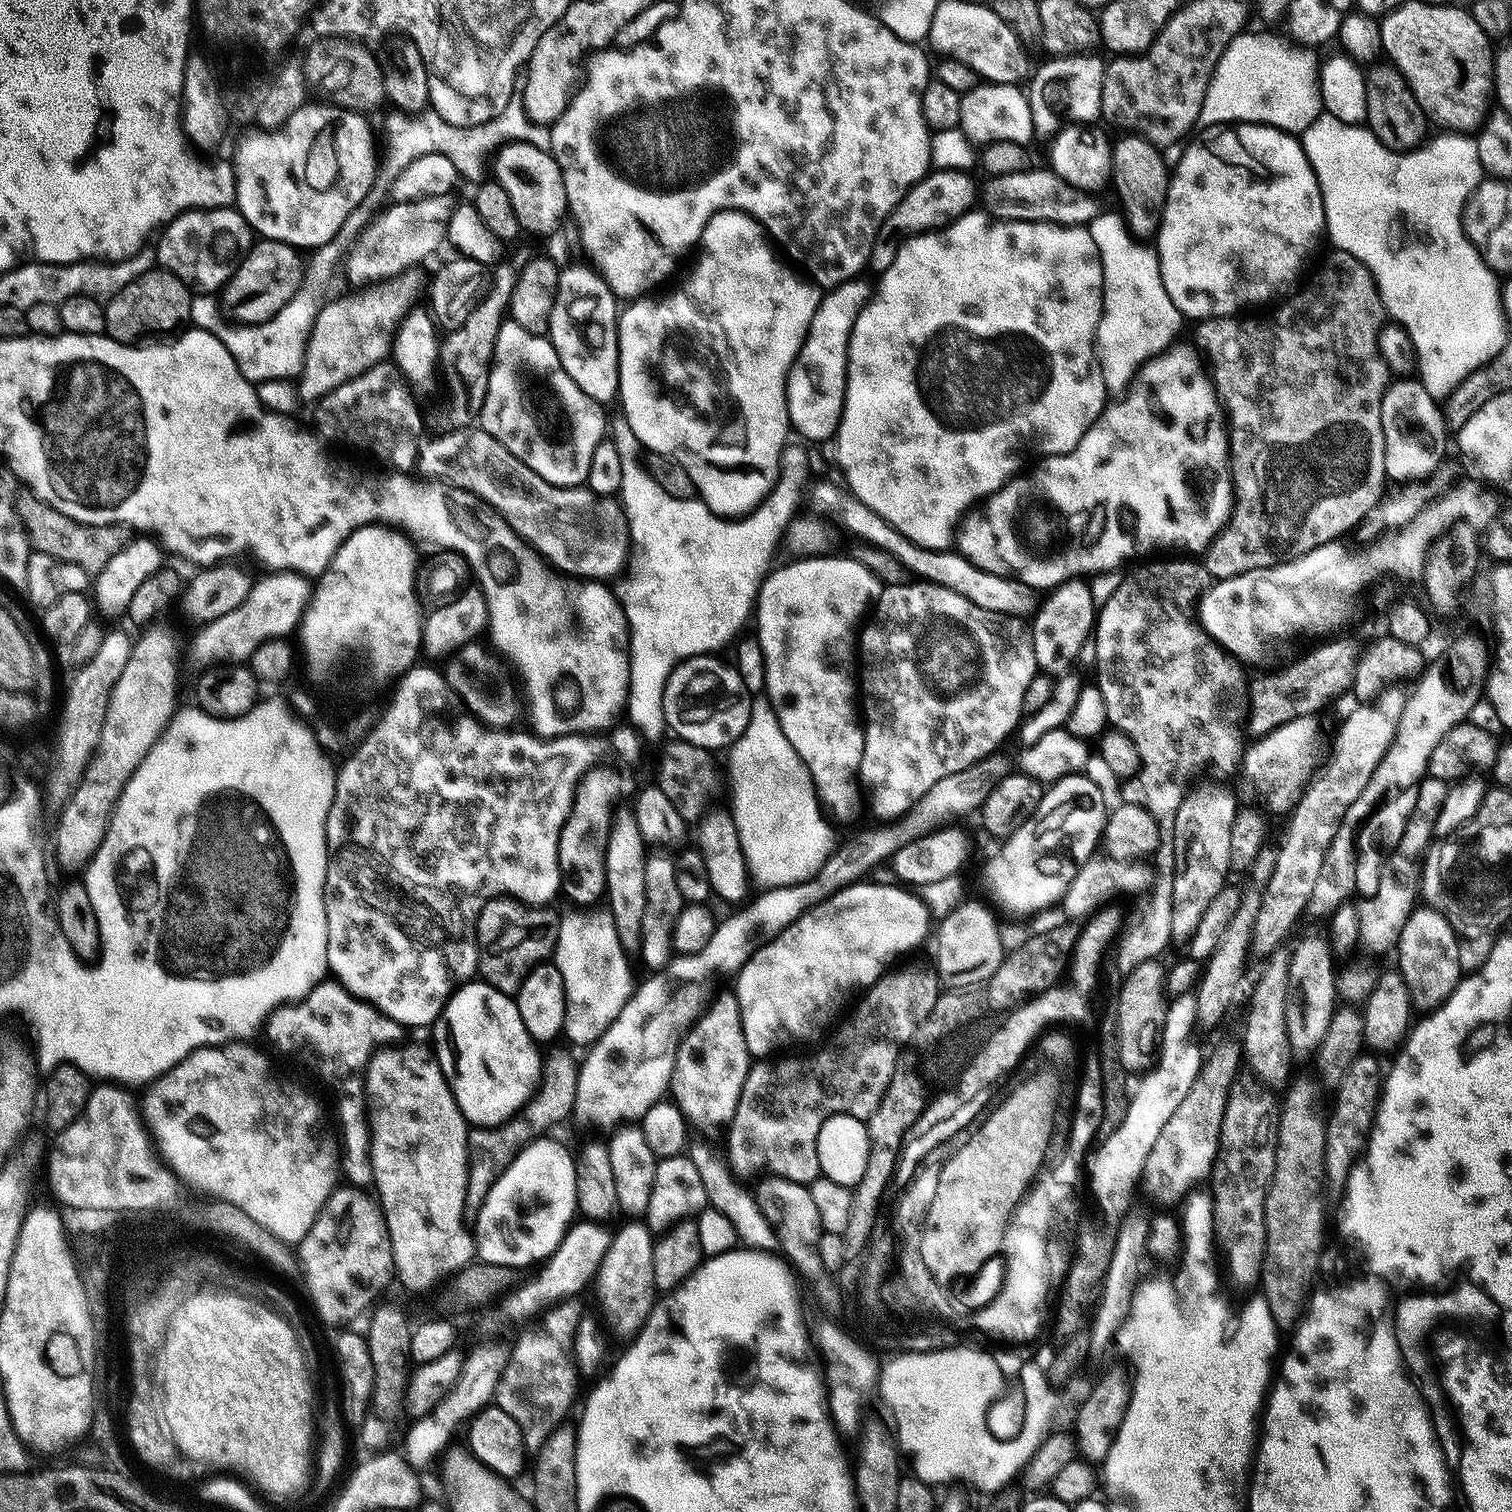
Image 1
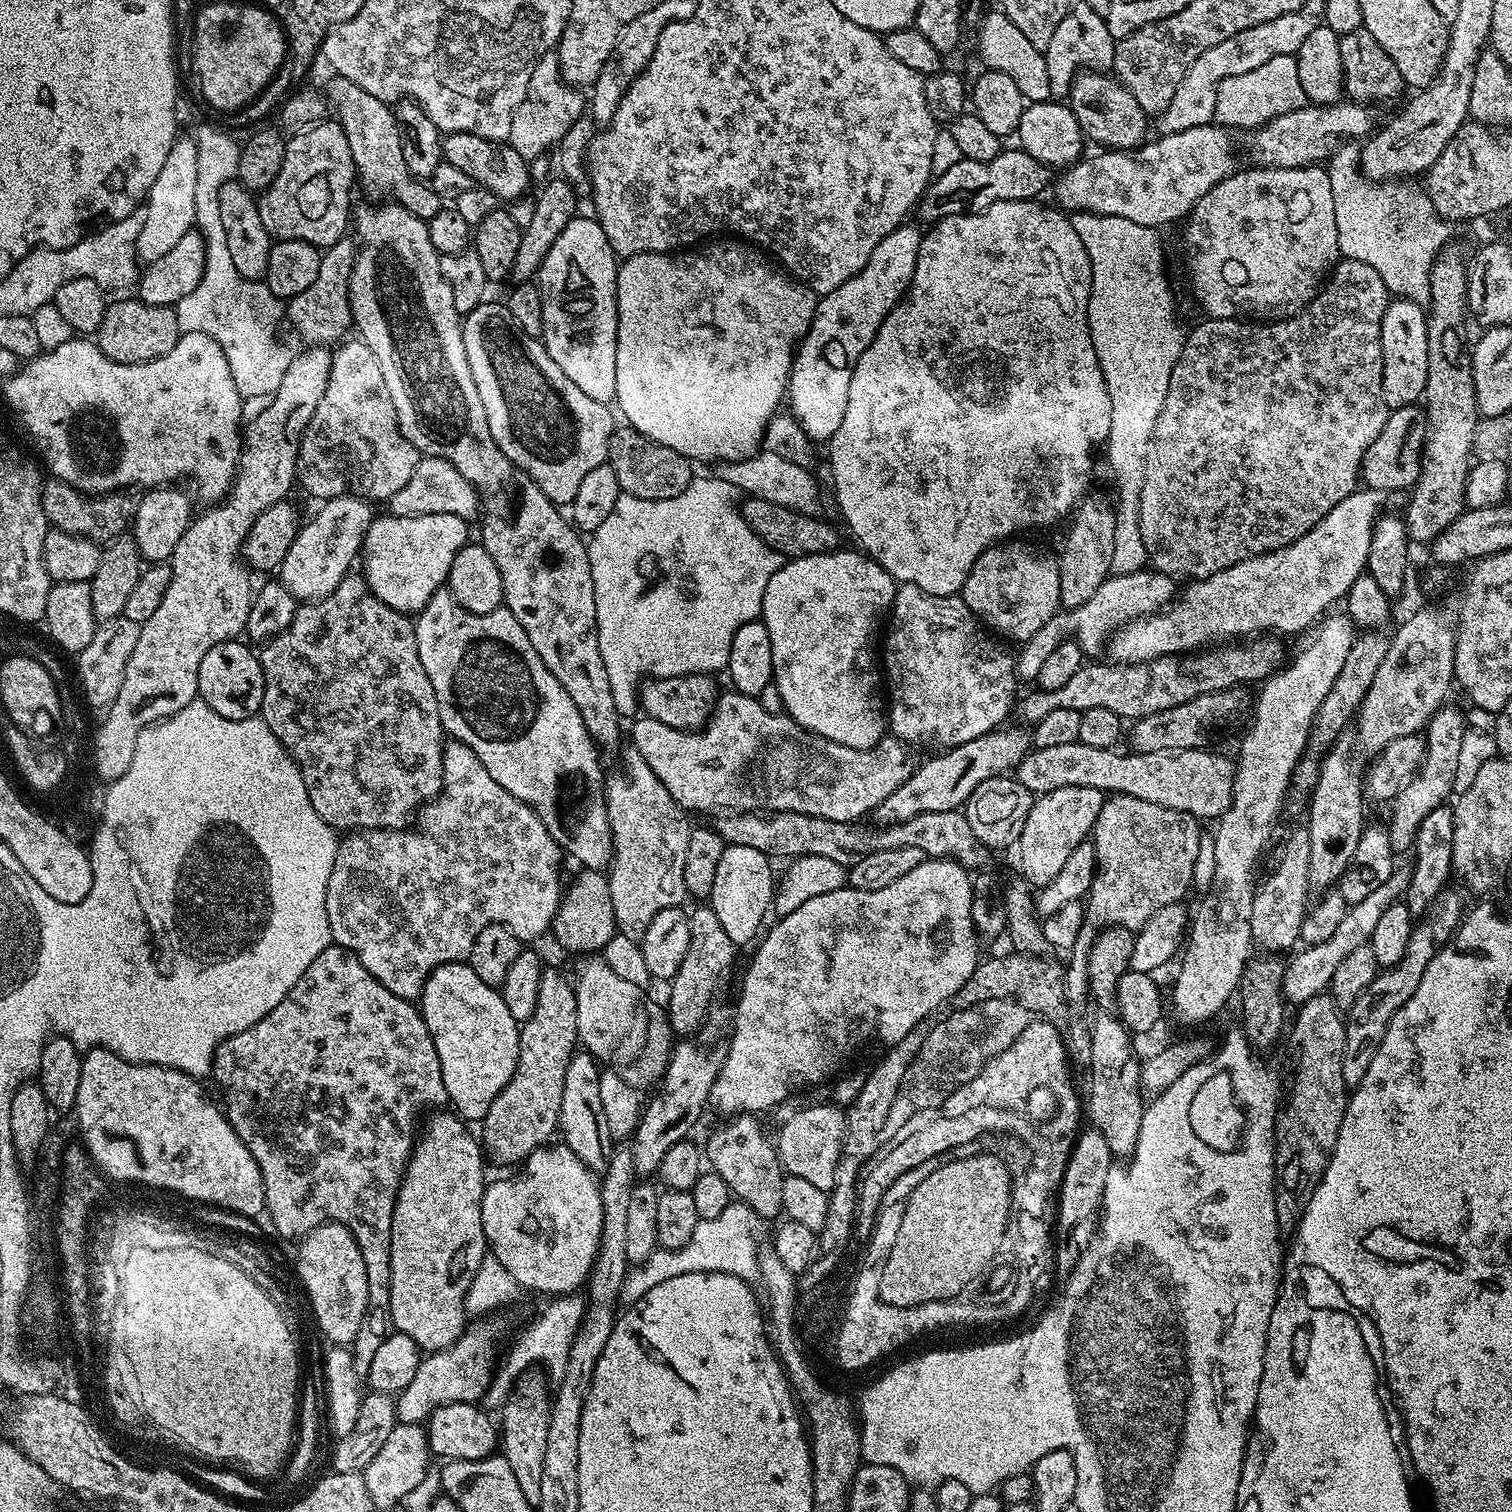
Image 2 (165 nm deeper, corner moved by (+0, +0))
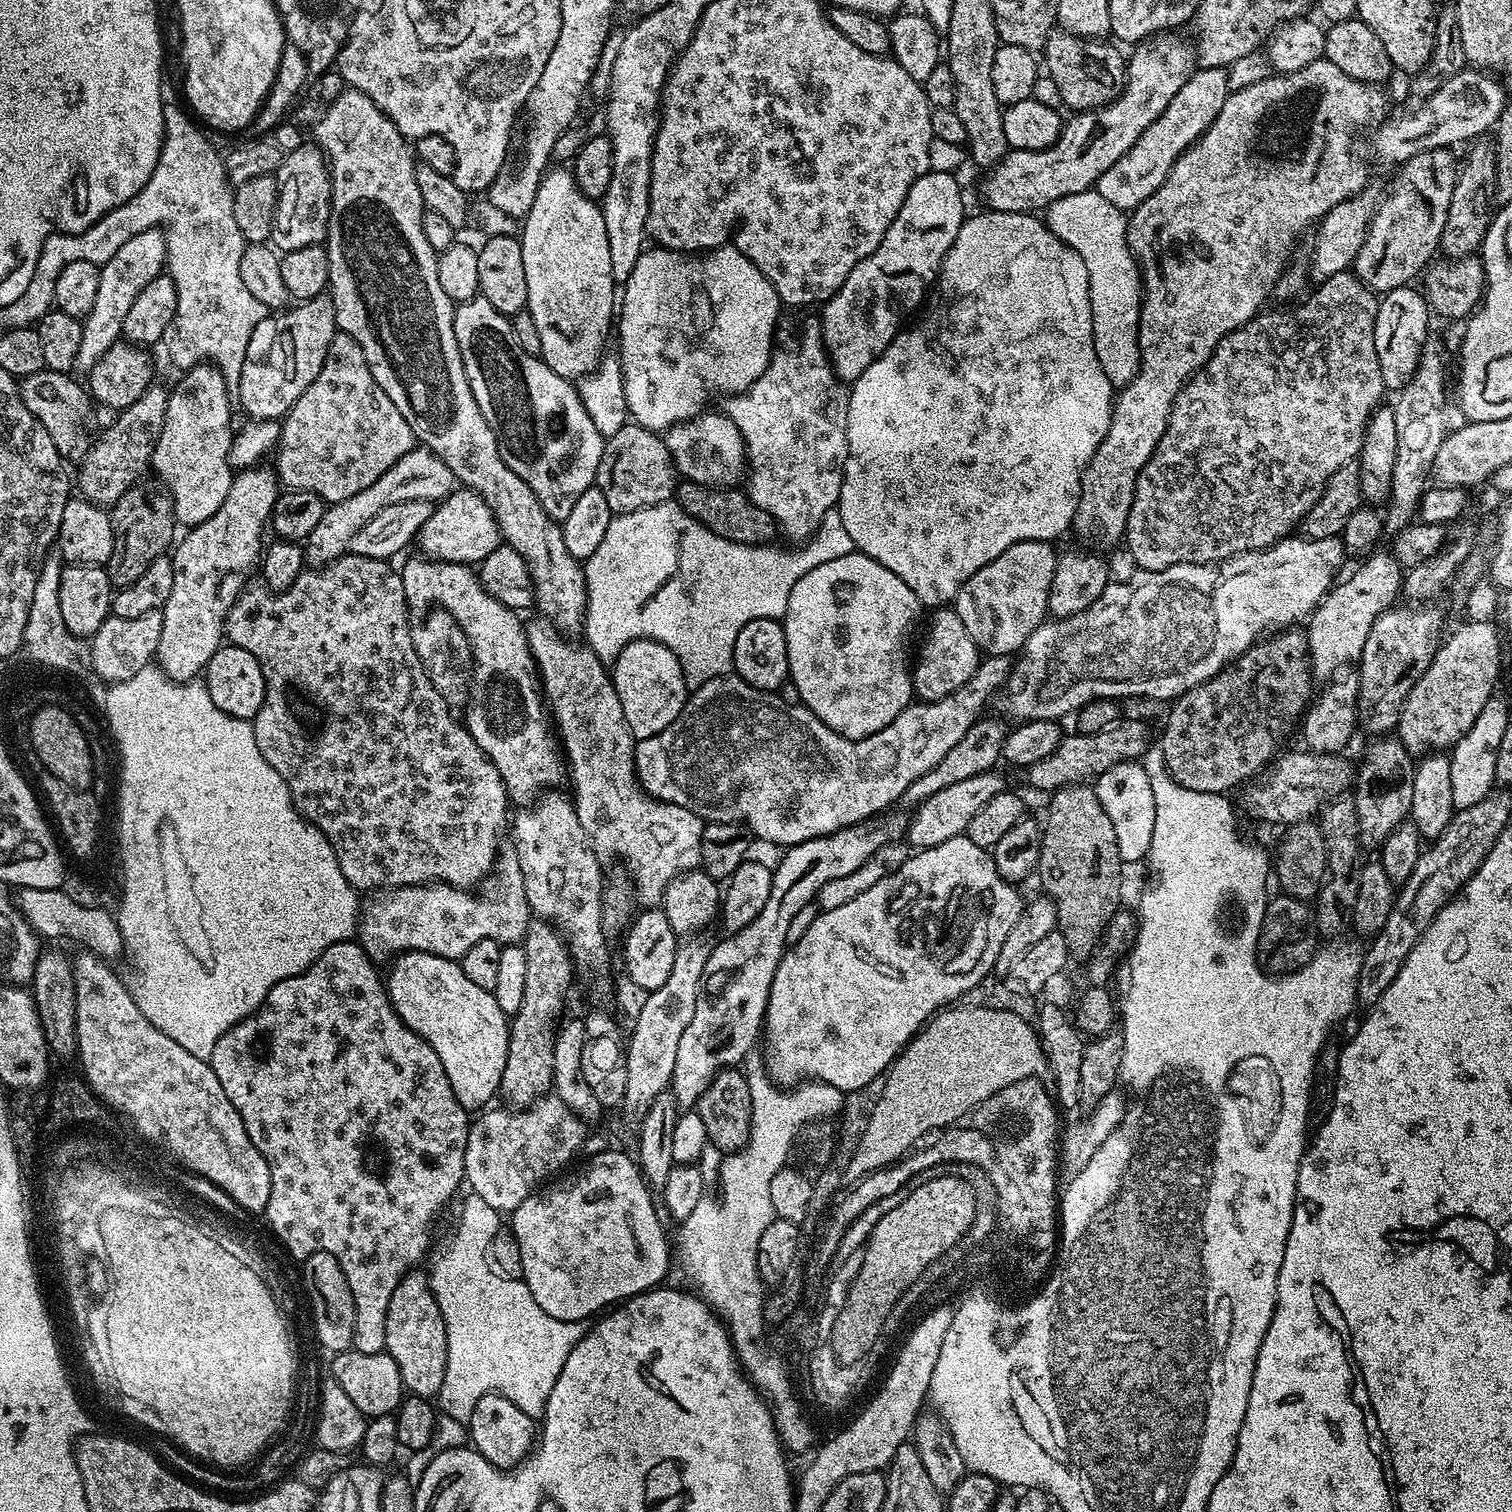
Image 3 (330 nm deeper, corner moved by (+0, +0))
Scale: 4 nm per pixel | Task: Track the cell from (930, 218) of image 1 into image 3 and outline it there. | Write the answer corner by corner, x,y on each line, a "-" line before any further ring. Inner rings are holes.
1168,30
1163,34
1148,37
1139,41
1136,48
1126,60
1126,79
1124,90
1109,104
1103,104
1100,108
1094,108
1091,112
1078,112
1069,115
1066,123
1061,127
1060,137
1048,148
1042,150
1009,150
997,164
987,173
984,180
984,200
989,209
994,212
1027,212
1029,214
1043,213
1058,198
1066,198
1070,194
1089,191
1142,138
1142,134
1155,122
1174,102
1174,94
1186,86
1186,82
1192,76
1198,61
1193,45
1188,44
1180,36
1175,36
1175,31

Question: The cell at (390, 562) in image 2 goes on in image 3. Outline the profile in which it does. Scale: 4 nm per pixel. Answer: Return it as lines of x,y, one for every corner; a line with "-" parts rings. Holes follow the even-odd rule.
457,487
444,500
433,507
426,526
422,526
418,537
419,551
429,560
438,560
441,564
479,565
486,554
502,542
500,527
486,502
470,488

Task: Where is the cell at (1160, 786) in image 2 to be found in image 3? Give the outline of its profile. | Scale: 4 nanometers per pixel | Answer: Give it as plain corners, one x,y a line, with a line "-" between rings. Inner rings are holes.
993,770
974,774
974,778
965,778
963,782
954,782
954,786
938,790
938,794
930,794
930,798
926,798
911,813
906,833
907,843
913,849
923,850
942,846
942,842
950,838
965,835
970,826
970,818
974,818
974,814
978,814
978,810
982,810
982,806
986,806
986,802
990,802
996,792
1005,791
1006,784
998,773

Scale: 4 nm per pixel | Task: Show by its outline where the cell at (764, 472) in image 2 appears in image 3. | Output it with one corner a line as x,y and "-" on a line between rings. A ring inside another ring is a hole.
705,410
667,429
662,439
676,463
677,473
693,484
703,484
706,488
731,488
745,479
744,439
727,414
720,413
719,416
716,412

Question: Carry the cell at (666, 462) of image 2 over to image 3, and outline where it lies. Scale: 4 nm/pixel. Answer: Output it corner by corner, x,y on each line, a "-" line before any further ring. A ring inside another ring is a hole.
629,422
618,434
605,439
594,484
602,490
612,513
621,516
634,510
646,510
646,506
669,503
676,495
678,473
663,439
651,428

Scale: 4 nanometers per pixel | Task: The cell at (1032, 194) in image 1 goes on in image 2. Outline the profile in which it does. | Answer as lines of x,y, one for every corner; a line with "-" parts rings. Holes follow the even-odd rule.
1213,122
1161,135
1161,140
1153,139
1135,150
1104,150
1101,156
1089,155
1071,165
1062,180
1055,181
1055,203
1068,214
1093,212
1163,229
1163,224
1187,217
1203,196
1237,171
1236,144
1228,136
1226,128

